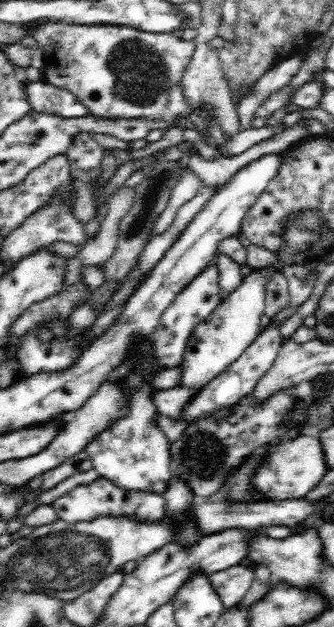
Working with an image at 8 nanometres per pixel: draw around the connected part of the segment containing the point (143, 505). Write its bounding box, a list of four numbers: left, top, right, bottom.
[53,477,166,522]

